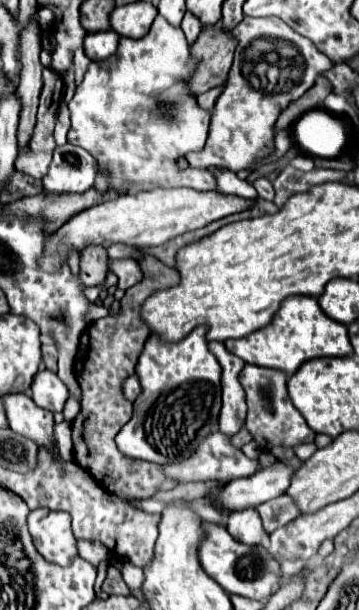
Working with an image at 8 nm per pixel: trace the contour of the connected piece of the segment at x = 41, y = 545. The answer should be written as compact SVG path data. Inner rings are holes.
M38 508L30 512L28 528L36 550L48 562L70 566L70 562L78 558L78 542L70 528L70 514Z

